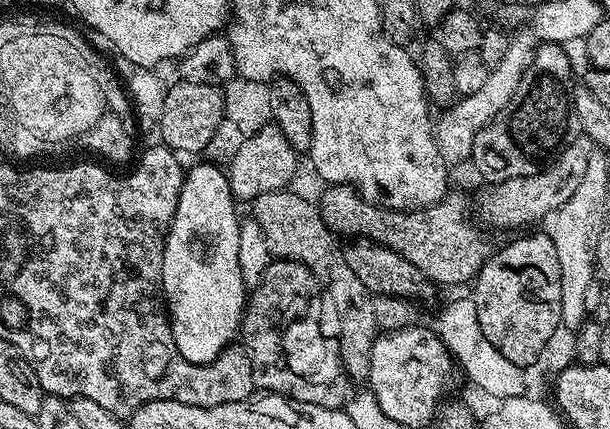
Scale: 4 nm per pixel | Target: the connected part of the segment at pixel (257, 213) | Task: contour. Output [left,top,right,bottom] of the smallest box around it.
[251,188,379,379]

